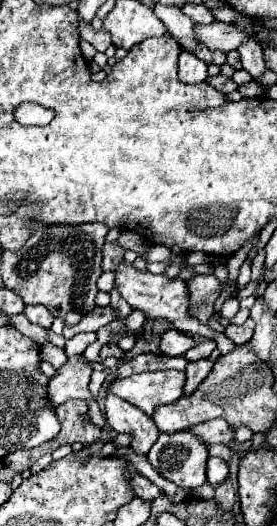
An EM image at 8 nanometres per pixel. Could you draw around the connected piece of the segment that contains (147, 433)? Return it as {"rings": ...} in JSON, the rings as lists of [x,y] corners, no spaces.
{"rings":[[[111,392],[105,394],[105,416],[115,432],[127,432],[133,436],[131,448],[135,454],[147,454],[159,436],[159,430],[149,416]]]}

